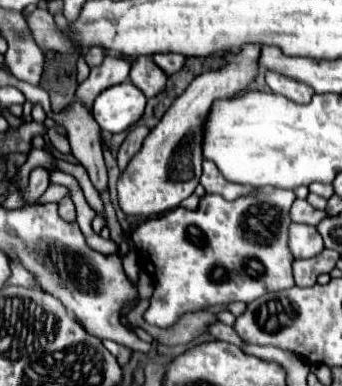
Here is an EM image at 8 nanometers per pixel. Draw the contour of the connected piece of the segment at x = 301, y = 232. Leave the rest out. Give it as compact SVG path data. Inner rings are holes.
M293 223L289 229L289 249L295 259L309 259L313 255L319 255L325 249L325 245L315 227Z

